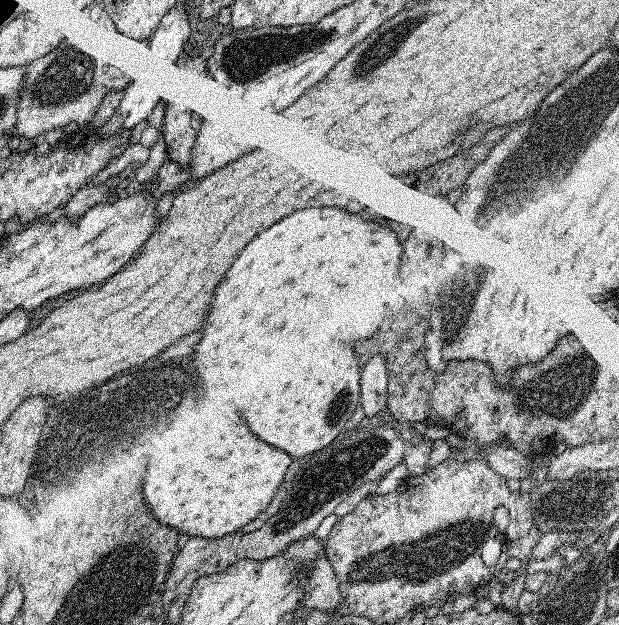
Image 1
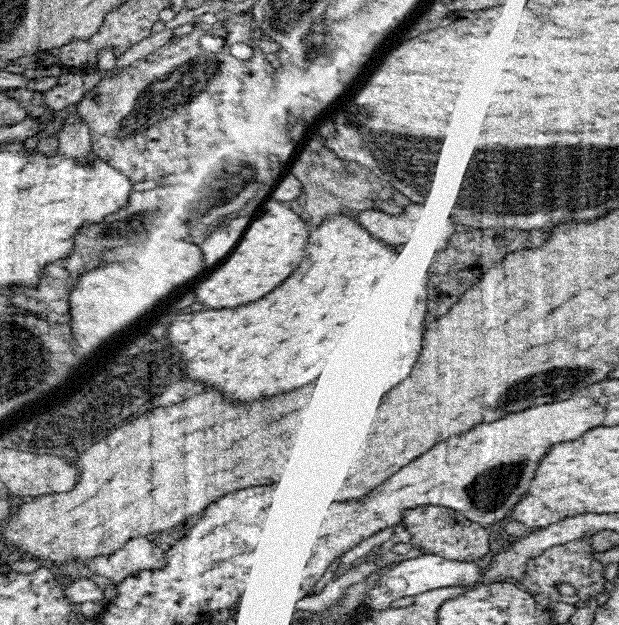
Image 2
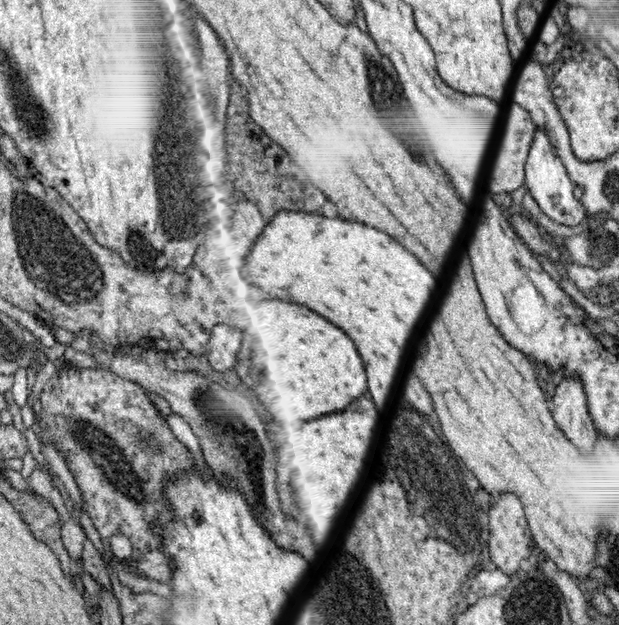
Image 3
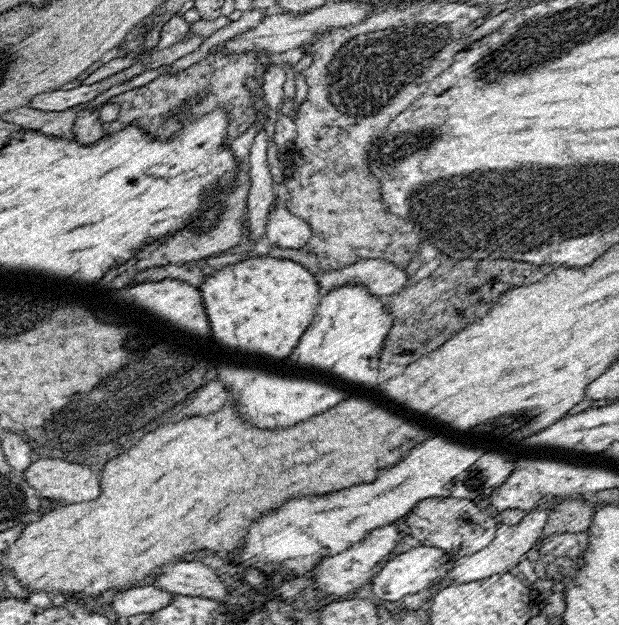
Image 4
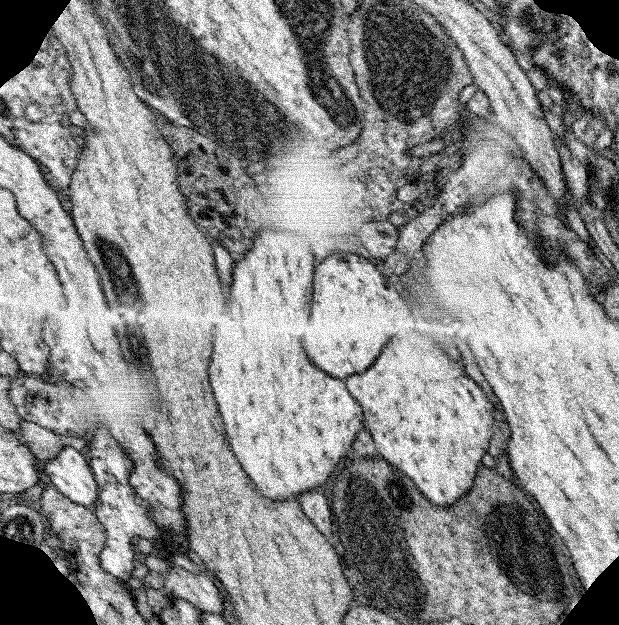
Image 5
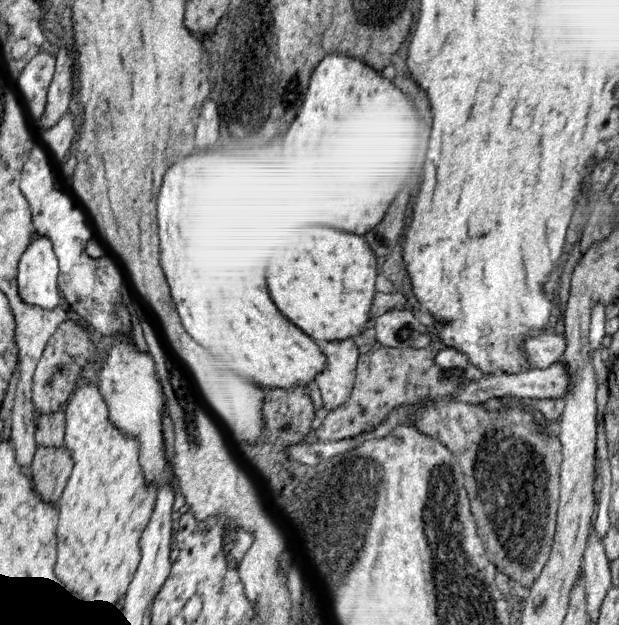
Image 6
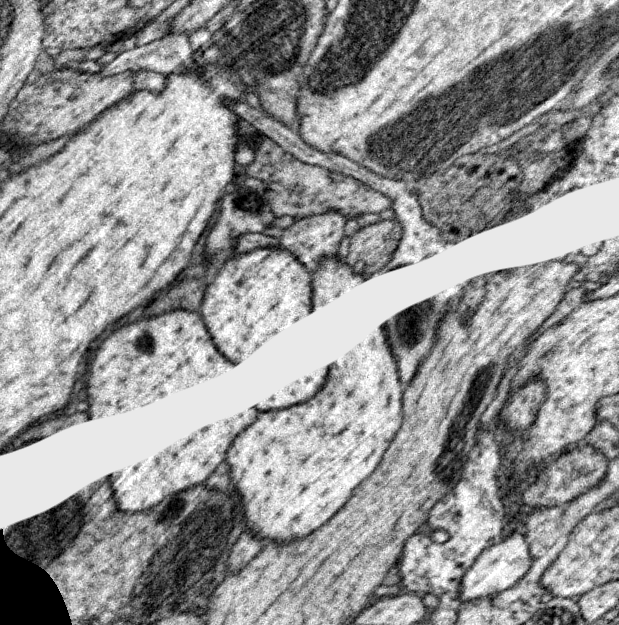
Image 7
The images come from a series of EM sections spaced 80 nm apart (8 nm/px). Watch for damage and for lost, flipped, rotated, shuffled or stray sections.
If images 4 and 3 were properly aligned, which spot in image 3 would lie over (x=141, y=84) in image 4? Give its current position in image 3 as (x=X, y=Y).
(x=91, y=513)

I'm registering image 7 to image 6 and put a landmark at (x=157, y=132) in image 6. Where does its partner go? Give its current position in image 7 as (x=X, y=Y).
(x=289, y=563)

